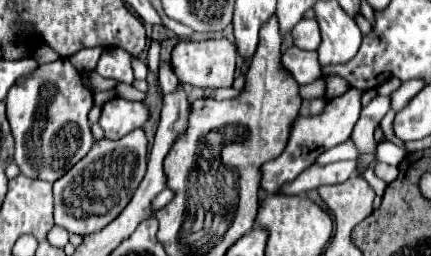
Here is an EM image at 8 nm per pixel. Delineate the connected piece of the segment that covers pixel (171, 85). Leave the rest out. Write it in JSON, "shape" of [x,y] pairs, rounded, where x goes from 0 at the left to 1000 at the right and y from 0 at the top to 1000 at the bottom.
{"shape":[[[374,242],[374,258],[378,258],[378,273],[369,273],[369,281],[374,281],[374,352],[383,352],[383,367],[411,352],[406,336],[415,336],[415,313],[411,313],[411,297],[397,281],[397,258],[392,258],[387,242]]]}

